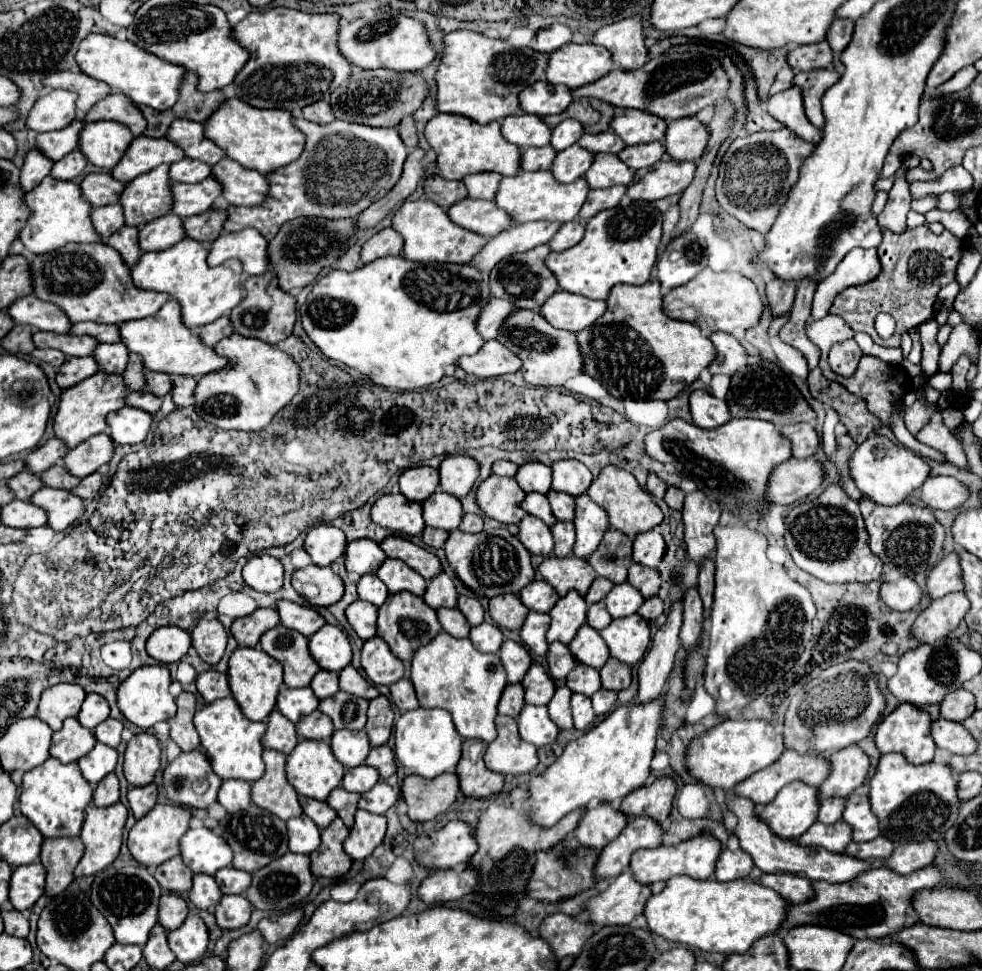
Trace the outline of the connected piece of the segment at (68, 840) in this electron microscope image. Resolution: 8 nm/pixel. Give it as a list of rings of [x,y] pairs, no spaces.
[[[49,837],[43,841],[41,863],[47,869],[47,897],[55,897],[71,885],[73,871],[83,851],[85,845],[79,837]]]

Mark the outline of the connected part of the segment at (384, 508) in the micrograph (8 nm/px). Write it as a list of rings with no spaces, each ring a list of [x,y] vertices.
[[[401,493],[379,497],[371,507],[371,519],[379,527],[385,527],[385,529],[389,529],[391,533],[397,533],[397,535],[421,535],[423,529],[425,529],[421,505],[415,503],[415,501],[407,501],[407,497],[401,495]]]

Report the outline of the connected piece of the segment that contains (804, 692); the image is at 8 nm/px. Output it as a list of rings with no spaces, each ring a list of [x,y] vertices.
[[[847,661],[825,669],[819,679],[811,679],[789,703],[785,711],[785,729],[783,743],[785,749],[793,749],[797,753],[835,753],[849,745],[865,739],[879,721],[885,709],[885,699],[877,687],[875,673],[869,665],[859,661]]]

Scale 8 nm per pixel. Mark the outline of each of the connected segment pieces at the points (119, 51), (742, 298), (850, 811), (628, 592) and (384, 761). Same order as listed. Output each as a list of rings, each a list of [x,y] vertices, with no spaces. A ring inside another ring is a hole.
[[[97,33],[87,35],[79,43],[75,61],[85,75],[107,83],[115,91],[121,91],[133,103],[143,103],[157,111],[167,111],[177,101],[177,85],[181,85],[181,77],[185,73],[185,69],[177,69],[177,65],[169,65],[169,61],[161,61],[159,57],[145,53],[129,41],[119,41]]]
[[[709,267],[697,273],[697,277],[689,281],[689,285],[671,289],[663,297],[665,315],[677,321],[687,321],[687,323],[697,325],[705,337],[709,337],[709,333],[713,331],[733,333],[735,329],[751,329],[759,323],[761,311],[763,311],[763,301],[751,279],[739,273],[729,273],[729,271],[715,273]]]
[[[861,785],[845,799],[843,821],[853,829],[853,841],[857,843],[871,841],[879,835],[877,817],[873,817],[873,811],[869,809],[867,793],[869,793],[869,787]]]
[[[621,583],[611,589],[611,593],[605,597],[607,611],[611,617],[629,617],[637,613],[639,605],[643,603],[643,595],[631,585],[631,583]]]
[[[381,745],[381,747],[373,747],[367,761],[367,765],[373,765],[381,779],[385,781],[389,775],[393,775],[397,771],[397,765],[395,765],[395,757],[393,757],[393,751],[389,749],[389,745]]]

